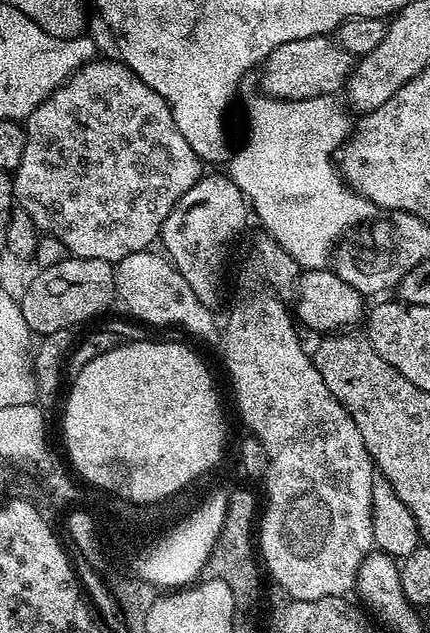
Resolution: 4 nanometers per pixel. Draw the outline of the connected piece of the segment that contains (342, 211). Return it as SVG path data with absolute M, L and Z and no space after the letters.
M257 95L246 100L246 141L239 148L237 145L228 161L230 180L248 201L253 215L258 215L259 222L266 227L263 228L265 235L282 246L299 269L327 267L336 245L343 239L341 236L352 231L357 224L373 221L376 216L376 209L369 200L347 188L336 163L336 153L352 131L351 113L341 103L338 105L334 96L278 100L274 96Z

